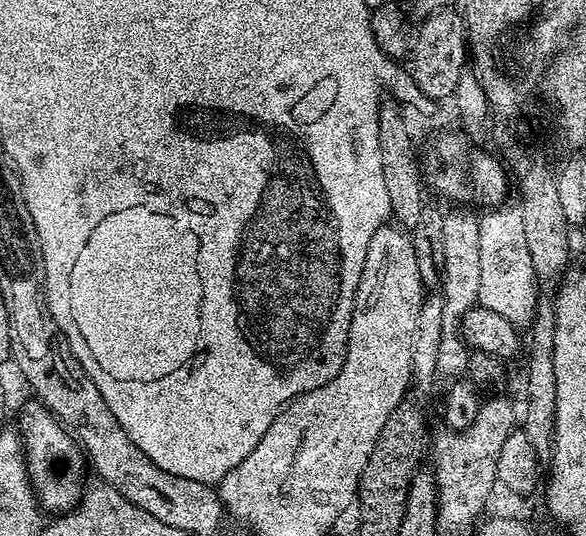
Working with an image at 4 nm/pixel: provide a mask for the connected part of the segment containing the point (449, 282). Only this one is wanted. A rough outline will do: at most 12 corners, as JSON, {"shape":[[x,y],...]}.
{"shape":[[447,211],[442,330],[461,330],[480,288],[479,217]]}

